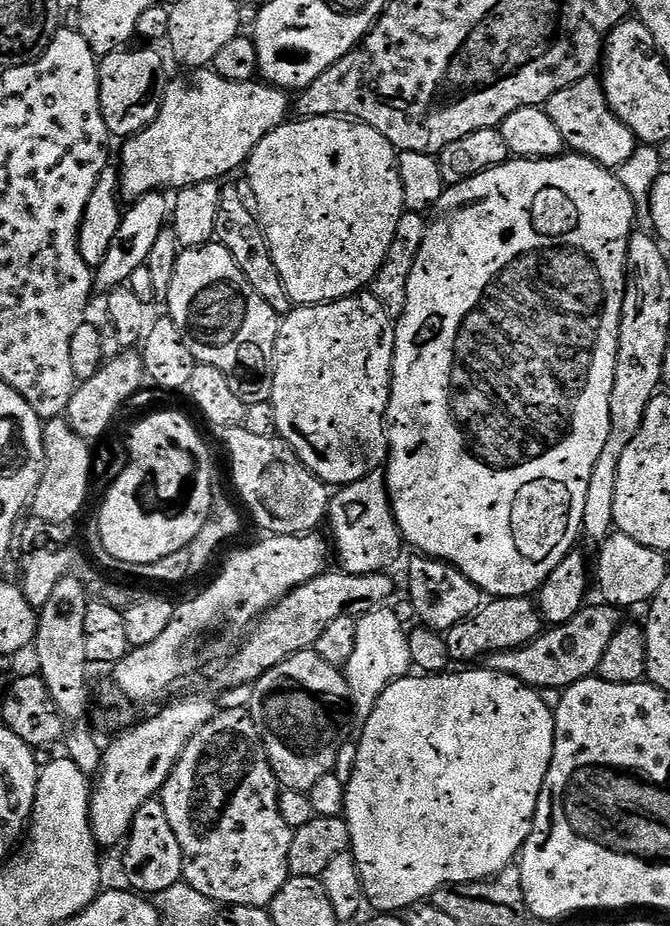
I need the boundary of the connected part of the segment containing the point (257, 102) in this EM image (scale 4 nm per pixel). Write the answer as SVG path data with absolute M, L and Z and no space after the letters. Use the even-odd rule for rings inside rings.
M196 70L191 73L189 80L176 80L168 89L163 89L162 99L160 102L160 109L156 117L144 127L141 132L136 133L135 136L129 136L123 141L124 149L120 152L120 168L118 167L118 188L125 197L129 196L129 201L135 202L140 197L147 194L147 192L154 192L157 190L179 190L197 184L198 182L206 182L207 180L219 181L220 176L224 176L227 172L232 172L236 167L247 165L248 157L252 155L252 151L258 146L258 142L266 134L270 134L275 128L279 128L281 124L289 119L288 108L290 112L290 96L287 91L272 87L267 82L259 82L255 79L247 80L246 82L230 82L226 78L222 78L217 72L211 70Z

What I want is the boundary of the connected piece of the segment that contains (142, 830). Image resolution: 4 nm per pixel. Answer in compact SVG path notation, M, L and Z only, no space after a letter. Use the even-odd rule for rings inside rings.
M159 799L147 800L134 814L132 827L126 837L127 844L128 849L124 852L124 876L128 879L129 889L140 894L155 894L170 890L170 886L182 880L185 855L178 846L178 840L174 838L174 832L170 830L166 810Z

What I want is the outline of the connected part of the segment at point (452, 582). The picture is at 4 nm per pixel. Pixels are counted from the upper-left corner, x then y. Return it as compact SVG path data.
M413 555L408 564L408 600L412 603L412 612L417 616L423 627L431 628L433 632L446 634L458 622L470 618L485 603L485 593L480 591L466 574L458 571L453 564L445 560L435 560L432 556Z

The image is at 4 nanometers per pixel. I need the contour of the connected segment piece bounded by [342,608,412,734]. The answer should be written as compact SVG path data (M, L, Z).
M373 609L357 617L354 651L342 668L347 680L350 728L351 731L353 728L353 733L356 734L363 731L364 724L368 721L385 686L409 675L412 668L406 628L403 628L399 618L388 610L390 609Z

